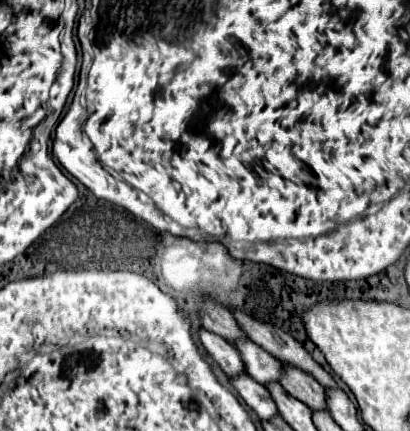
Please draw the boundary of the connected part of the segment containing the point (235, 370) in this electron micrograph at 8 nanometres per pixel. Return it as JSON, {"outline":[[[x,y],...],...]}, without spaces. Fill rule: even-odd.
{"outline":[[[206,329],[200,331],[200,341],[228,377],[240,377],[246,373],[246,365],[242,361],[242,355],[238,353],[238,349],[234,345],[226,343],[222,337],[218,337]]]}

